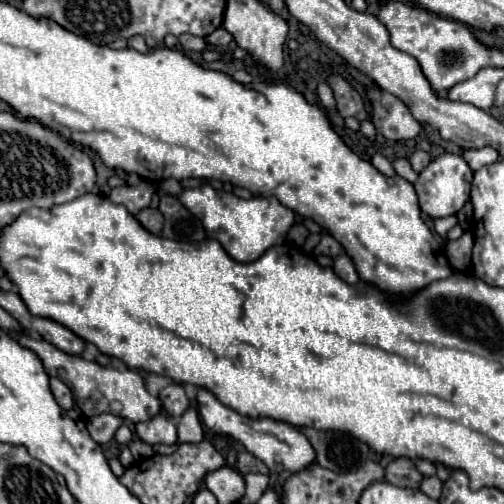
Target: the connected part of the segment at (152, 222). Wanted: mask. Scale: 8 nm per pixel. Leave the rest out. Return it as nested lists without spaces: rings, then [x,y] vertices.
[[[144,208],[144,210],[140,210],[140,212],[136,214],[136,220],[138,220],[148,232],[152,232],[152,234],[160,234],[160,230],[162,230],[162,222],[164,222],[162,214],[160,214],[158,210],[152,210],[152,208]]]

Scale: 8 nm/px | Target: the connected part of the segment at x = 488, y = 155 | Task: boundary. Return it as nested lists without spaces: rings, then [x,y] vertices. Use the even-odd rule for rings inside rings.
[[[478,148],[478,150],[464,150],[464,160],[472,170],[480,170],[482,166],[490,166],[498,160],[498,152],[494,148]]]

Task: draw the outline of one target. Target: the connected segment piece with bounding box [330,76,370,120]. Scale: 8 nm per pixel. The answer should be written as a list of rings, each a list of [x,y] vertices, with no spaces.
[[[332,76],[332,78],[330,78],[330,86],[332,86],[332,90],[334,90],[336,108],[338,108],[338,112],[340,112],[344,118],[348,118],[348,116],[352,116],[352,118],[356,118],[356,120],[366,120],[366,118],[370,118],[368,112],[366,112],[366,108],[364,108],[362,96],[360,96],[356,90],[352,90],[350,84],[348,84],[344,78]]]

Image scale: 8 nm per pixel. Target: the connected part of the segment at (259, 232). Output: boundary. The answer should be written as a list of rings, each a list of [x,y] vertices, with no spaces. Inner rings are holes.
[[[204,184],[200,188],[184,190],[178,200],[186,206],[196,218],[200,218],[208,238],[214,238],[222,244],[222,248],[238,262],[254,262],[260,258],[270,246],[282,240],[294,224],[294,212],[282,206],[276,198],[238,198],[224,190],[214,190]]]

